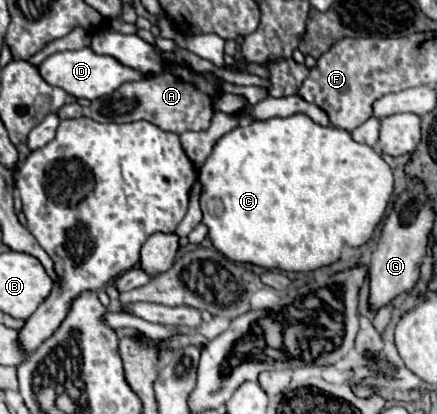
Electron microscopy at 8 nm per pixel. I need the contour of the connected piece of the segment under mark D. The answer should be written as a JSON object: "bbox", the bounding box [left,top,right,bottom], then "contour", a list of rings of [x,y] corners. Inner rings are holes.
{"bbox":[39,47,143,101],"contour":[[[83,47],[79,51],[61,51],[61,53],[49,55],[39,65],[39,73],[49,85],[61,87],[69,95],[73,95],[77,99],[89,99],[89,101],[113,93],[125,81],[141,81],[143,79],[143,75],[139,71],[121,65],[117,59],[113,59],[109,55],[97,55],[89,47]]]}

